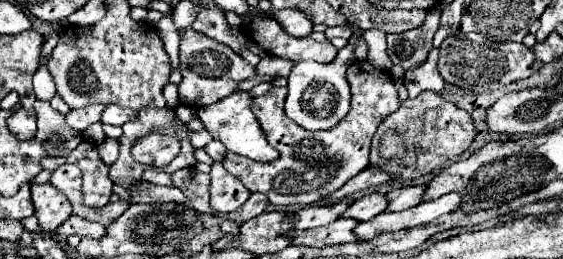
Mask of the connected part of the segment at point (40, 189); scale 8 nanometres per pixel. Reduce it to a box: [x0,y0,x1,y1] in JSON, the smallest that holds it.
[32,183,72,233]

